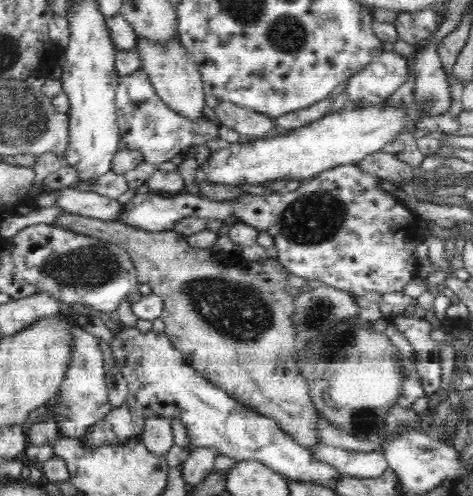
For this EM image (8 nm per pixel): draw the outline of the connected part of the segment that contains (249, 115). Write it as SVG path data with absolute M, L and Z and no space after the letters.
M226 100L221 101L214 111L221 125L236 130L240 135L260 138L274 130L274 119Z

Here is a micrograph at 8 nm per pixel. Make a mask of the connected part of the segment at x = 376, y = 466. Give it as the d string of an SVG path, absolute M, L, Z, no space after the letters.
M320 443L309 450L314 457L336 468L340 474L356 478L376 478L389 468L382 451L355 452Z

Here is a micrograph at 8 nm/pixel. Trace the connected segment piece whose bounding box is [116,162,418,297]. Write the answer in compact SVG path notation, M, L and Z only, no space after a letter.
M356 162L354 164L340 164L306 179L301 186L286 194L272 193L270 195L253 196L242 193L236 200L210 200L208 197L193 196L185 191L177 196L159 196L154 192L136 194L121 209L116 221L129 227L142 228L145 231L160 232L173 228L174 224L185 216L206 219L224 220L236 216L237 222L246 223L260 232L264 231L273 238L273 244L278 251L277 259L290 274L302 276L308 280L320 280L324 285L340 290L348 290L350 294L364 294L364 292L400 292L410 280L414 262L414 246L406 244L410 236L408 226L414 222L414 214L410 207L406 208L396 198L388 196L386 192L376 188L378 177L362 172Z

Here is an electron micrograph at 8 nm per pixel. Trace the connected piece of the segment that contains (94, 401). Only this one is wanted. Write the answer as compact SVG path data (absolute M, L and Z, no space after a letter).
M72 324L72 354L68 358L68 370L64 374L58 403L47 408L42 406L30 412L28 418L33 424L36 422L48 422L50 419L57 420L61 435L66 438L82 438L89 432L90 428L113 410L109 402L108 388L104 382L106 372L104 371L104 359L100 349L99 337L89 333L84 328Z

